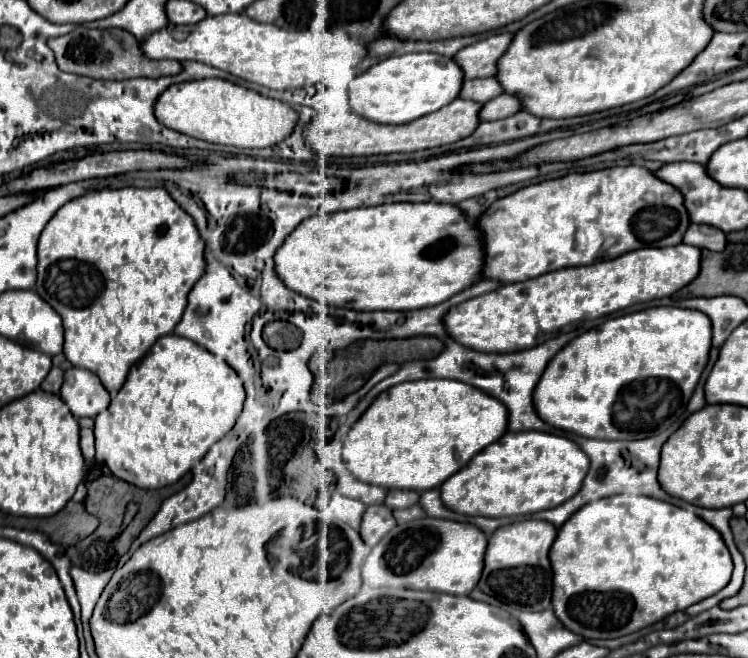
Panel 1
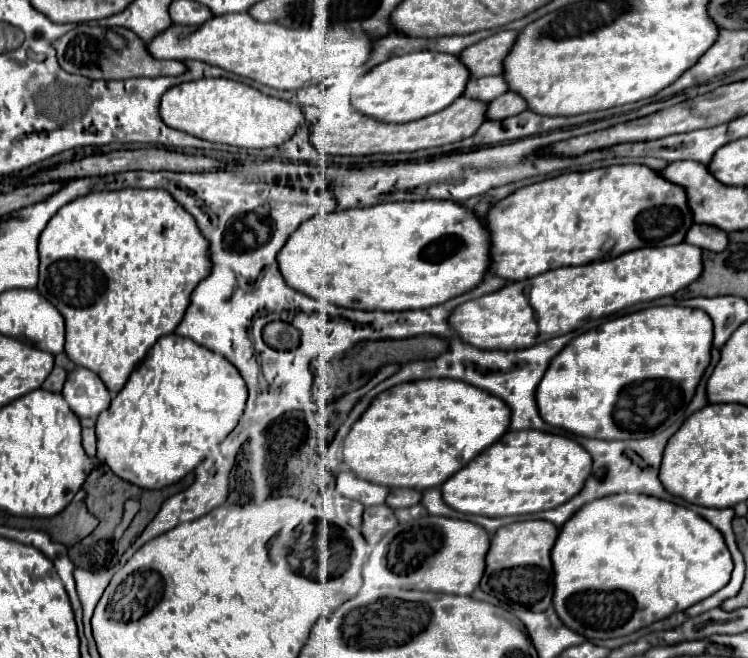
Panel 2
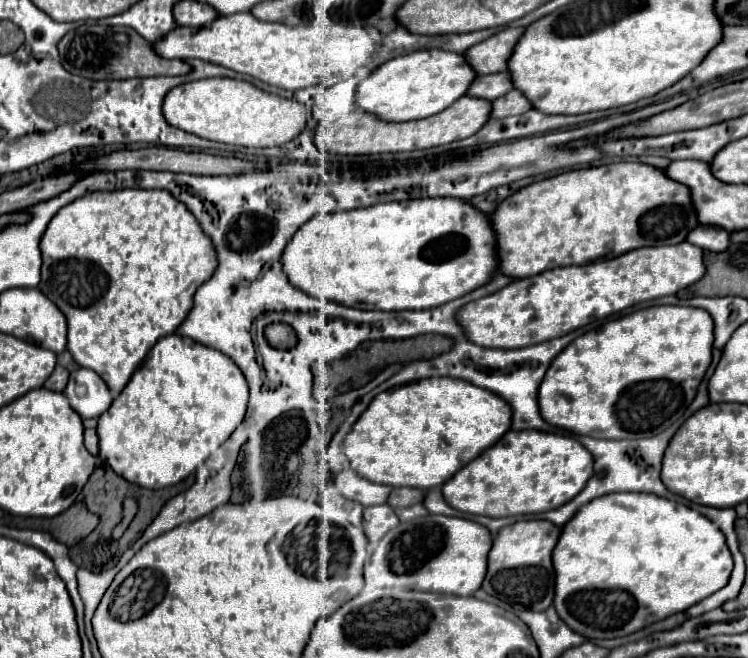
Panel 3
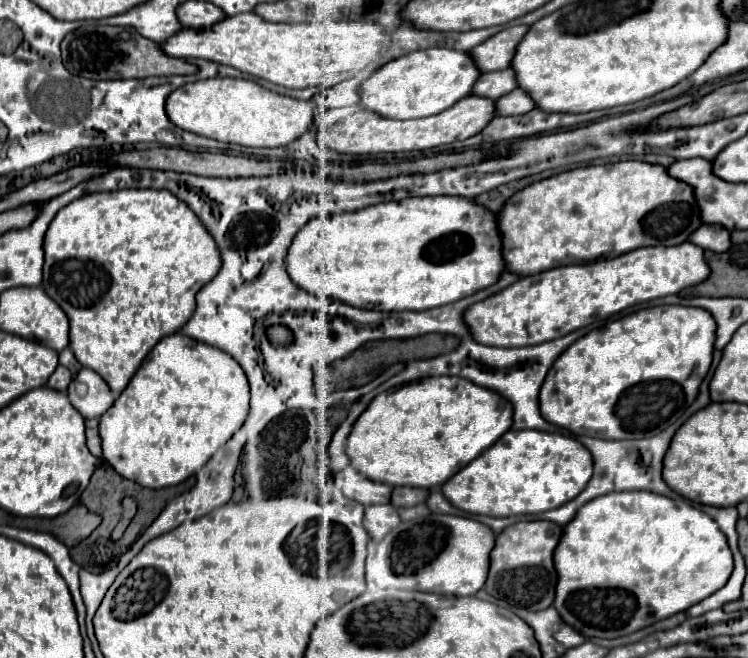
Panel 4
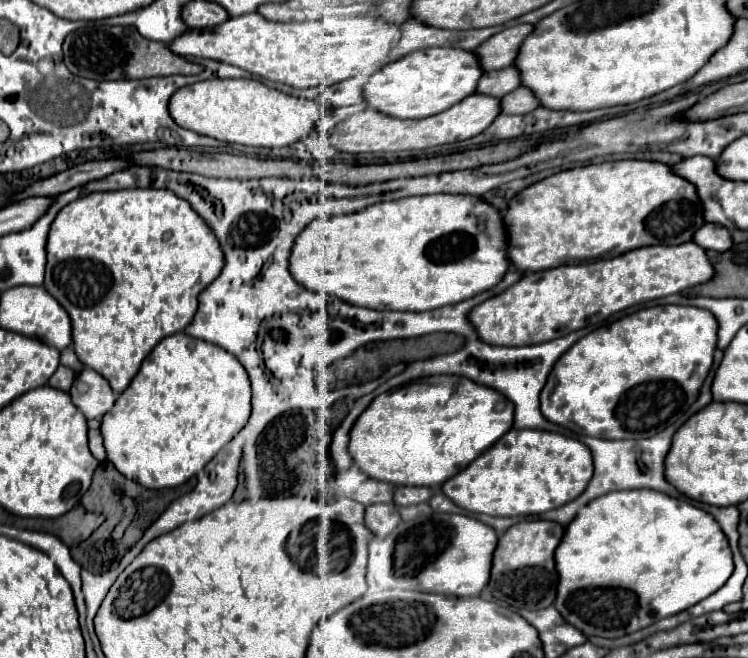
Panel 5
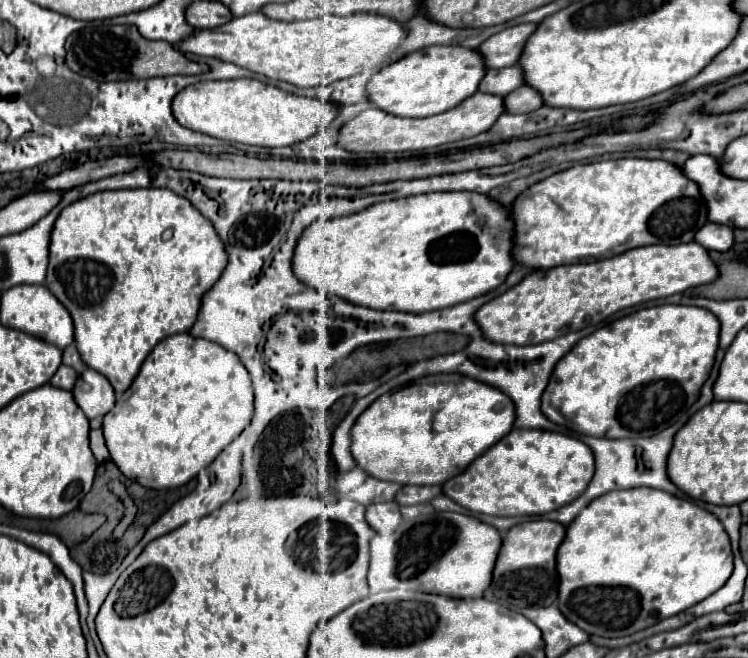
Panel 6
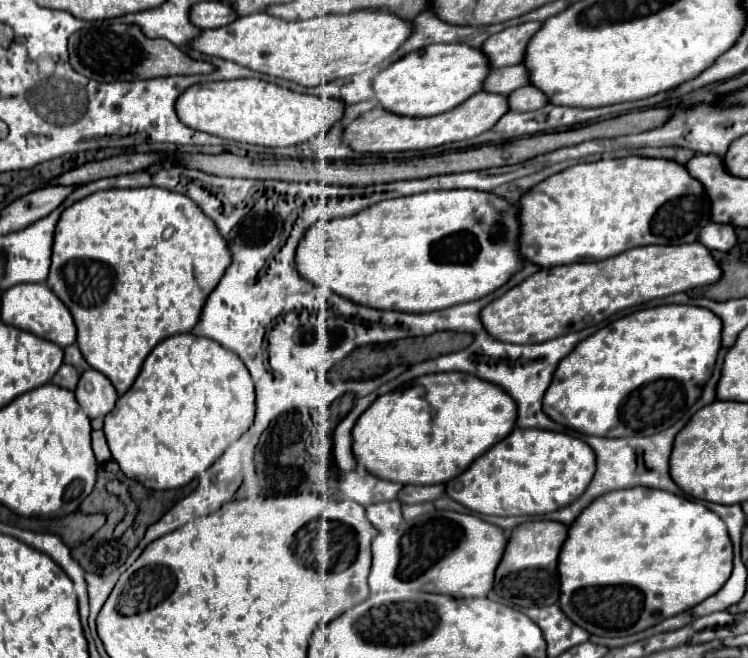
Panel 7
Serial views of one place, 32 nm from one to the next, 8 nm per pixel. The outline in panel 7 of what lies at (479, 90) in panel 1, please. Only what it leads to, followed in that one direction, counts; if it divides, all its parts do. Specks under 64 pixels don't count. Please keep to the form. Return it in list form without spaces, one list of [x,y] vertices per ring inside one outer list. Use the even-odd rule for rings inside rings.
[[[516,64],[508,68],[492,68],[492,72],[488,72],[488,80],[484,80],[484,90],[508,96],[516,88],[522,88],[526,84],[530,84],[528,70],[524,68],[524,64]]]

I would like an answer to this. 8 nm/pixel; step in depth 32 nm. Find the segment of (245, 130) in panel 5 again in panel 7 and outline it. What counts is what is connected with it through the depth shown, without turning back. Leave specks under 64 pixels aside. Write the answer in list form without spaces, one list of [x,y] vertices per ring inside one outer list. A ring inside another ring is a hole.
[[[258,78],[228,80],[228,82],[204,82],[186,88],[176,100],[176,112],[180,122],[208,132],[212,136],[222,136],[226,140],[274,146],[274,144],[302,144],[324,130],[328,130],[344,112],[340,100],[322,100],[318,96],[298,94],[276,84],[262,82]]]

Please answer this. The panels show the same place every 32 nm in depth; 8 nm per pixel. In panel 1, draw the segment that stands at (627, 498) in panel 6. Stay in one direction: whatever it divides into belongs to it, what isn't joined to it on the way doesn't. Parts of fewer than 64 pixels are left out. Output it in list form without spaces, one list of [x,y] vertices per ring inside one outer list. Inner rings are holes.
[[[620,494],[620,496],[610,496],[604,500],[596,500],[592,504],[586,504],[584,508],[580,508],[580,512],[576,512],[572,516],[572,520],[566,520],[564,526],[558,530],[558,536],[552,544],[552,552],[550,552],[550,562],[552,562],[552,570],[554,570],[554,590],[552,590],[552,608],[556,612],[556,618],[572,632],[584,636],[586,640],[596,640],[596,638],[618,638],[618,636],[626,636],[632,634],[636,630],[642,630],[674,612],[686,610],[688,606],[716,594],[720,588],[724,588],[732,576],[732,558],[730,552],[722,540],[722,536],[704,520],[700,520],[694,512],[682,510],[674,504],[662,502],[662,500],[654,500],[648,496],[632,496],[632,494]]]

